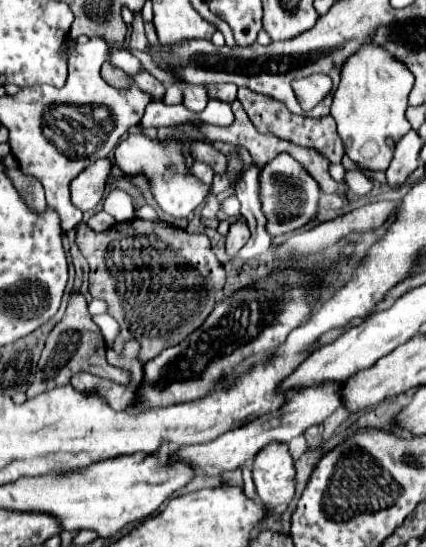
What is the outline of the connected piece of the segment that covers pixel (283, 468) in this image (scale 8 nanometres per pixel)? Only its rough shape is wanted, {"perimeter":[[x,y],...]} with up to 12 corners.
{"perimeter":[[286,444],[264,446],[252,462],[256,492],[270,514],[294,498]]}

